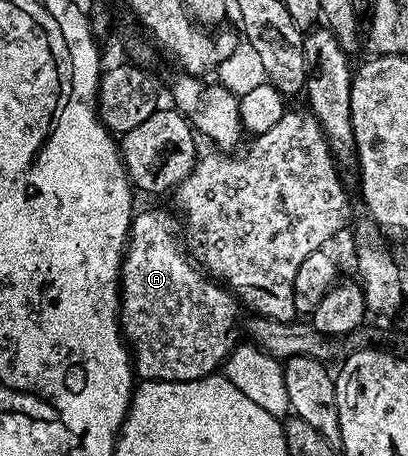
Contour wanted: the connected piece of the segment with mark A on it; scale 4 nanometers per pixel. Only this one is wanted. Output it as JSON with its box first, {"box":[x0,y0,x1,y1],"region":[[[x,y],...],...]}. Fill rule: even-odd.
{"box":[120,209,242,381],"region":[[[164,209],[137,212],[128,231],[128,244],[124,246],[120,324],[135,376],[146,381],[189,381],[213,376],[238,344],[236,320],[242,312],[240,302],[185,256],[177,234],[175,237],[168,226],[171,221],[171,215]]]}

